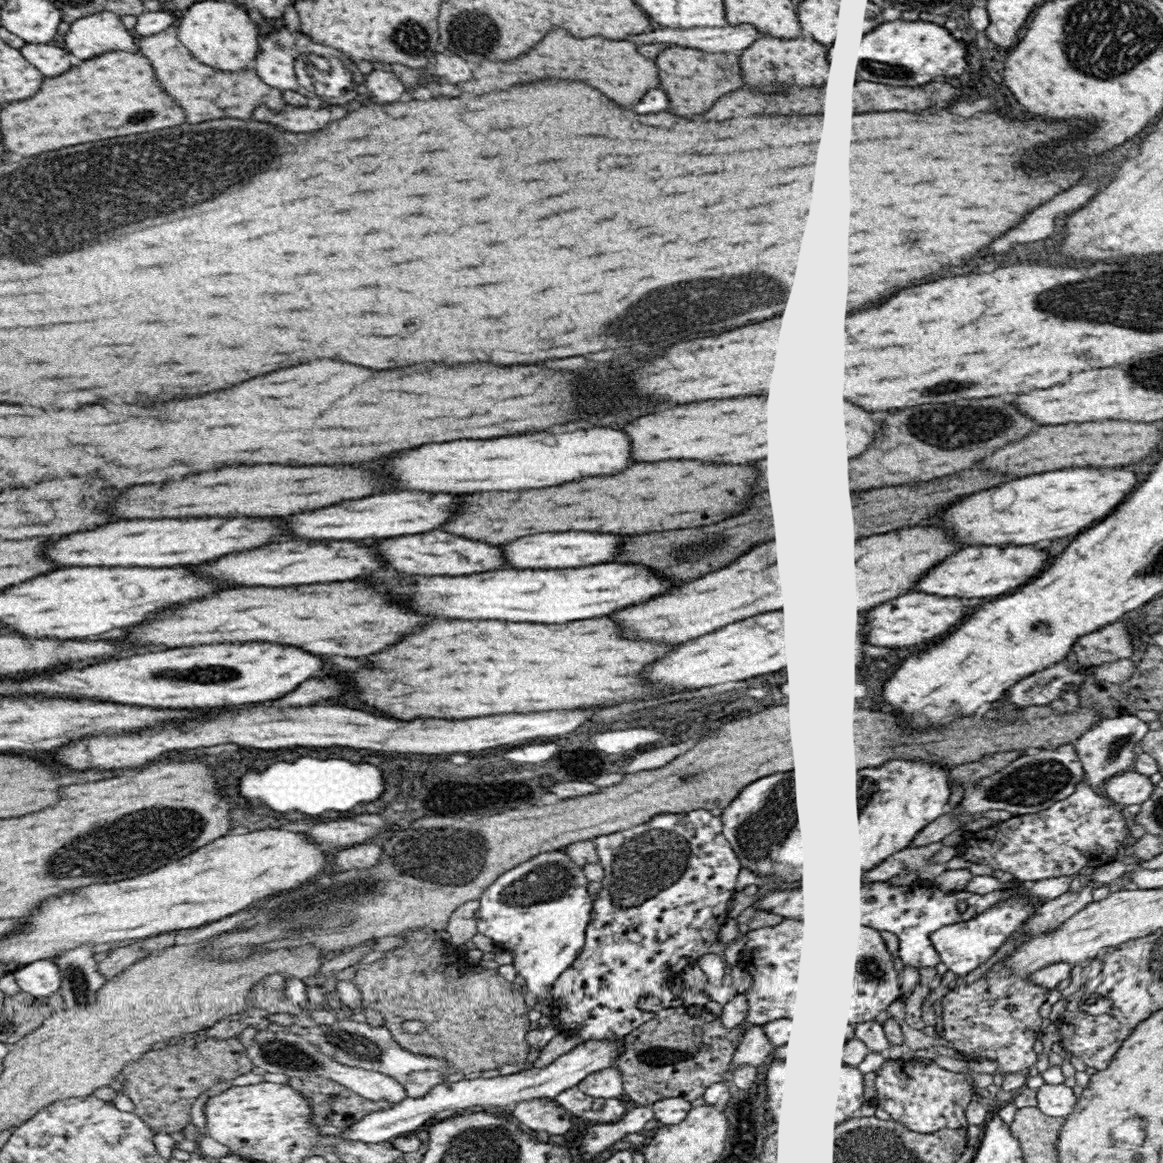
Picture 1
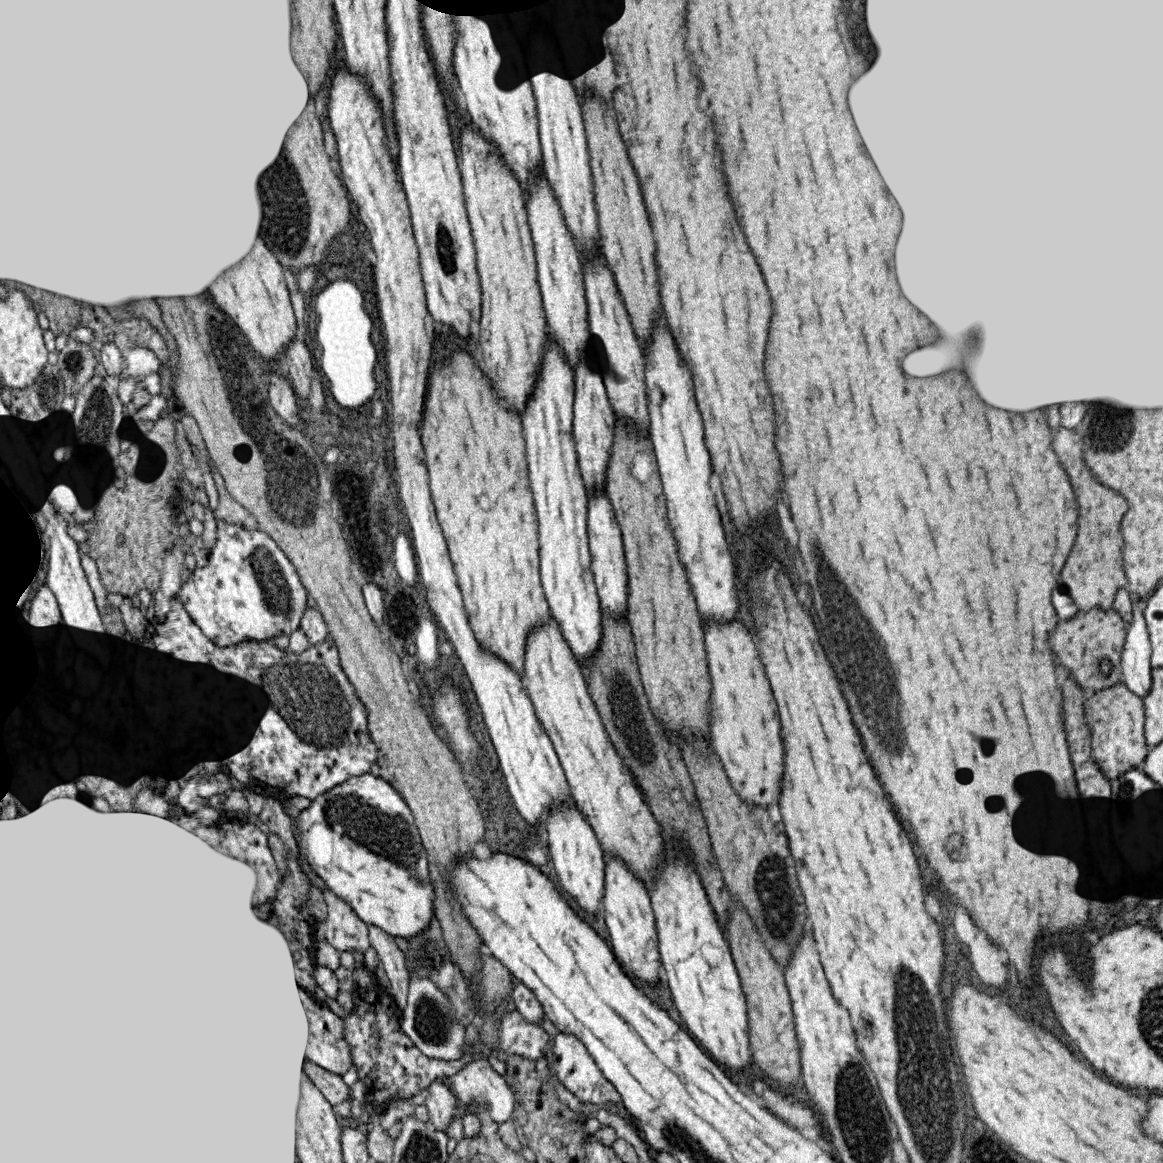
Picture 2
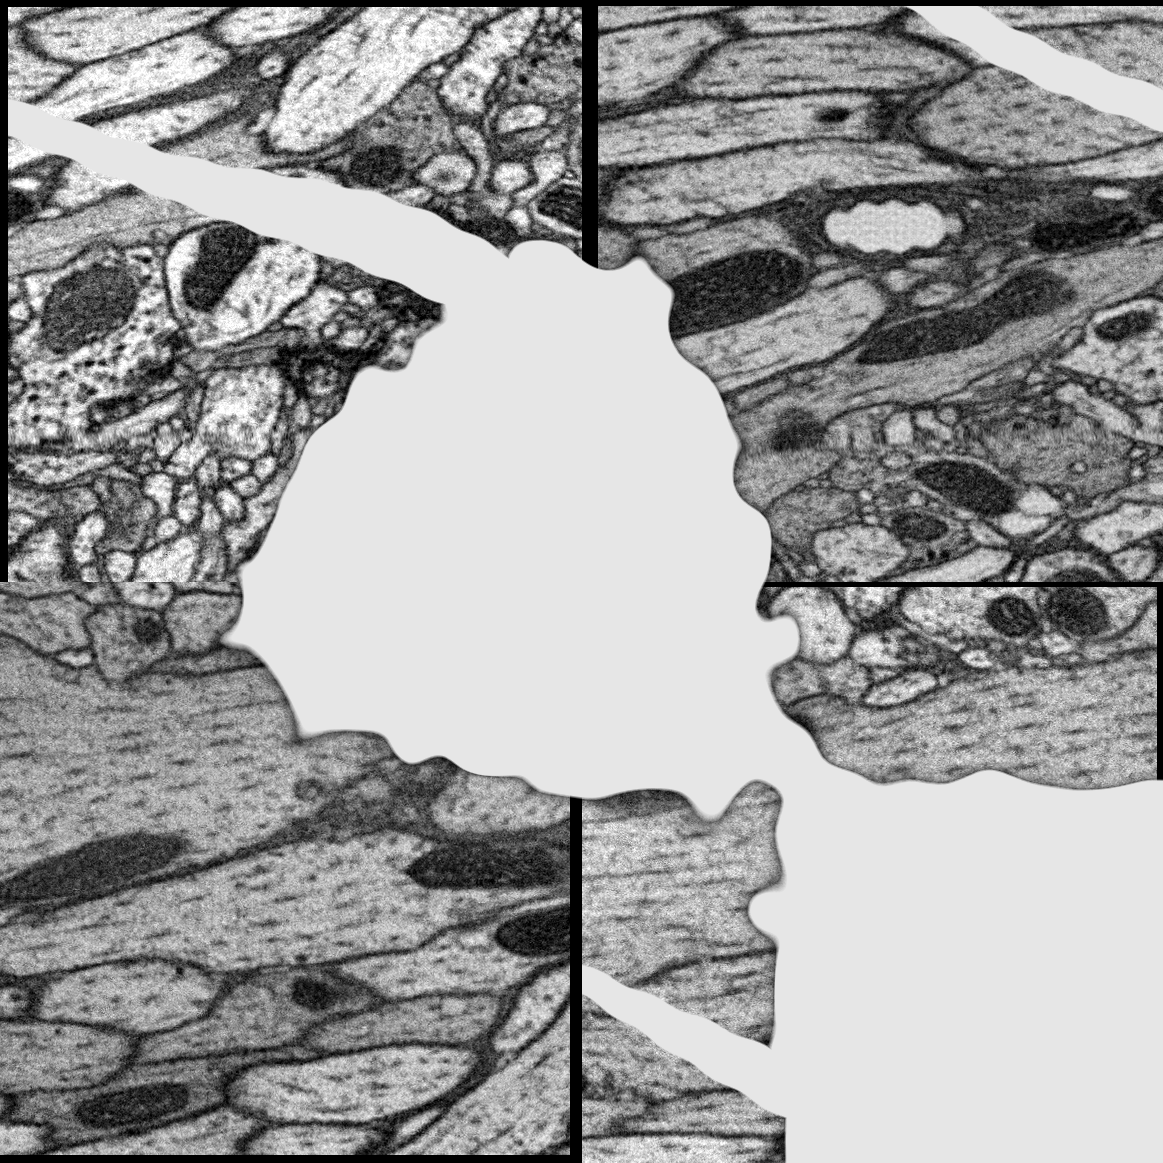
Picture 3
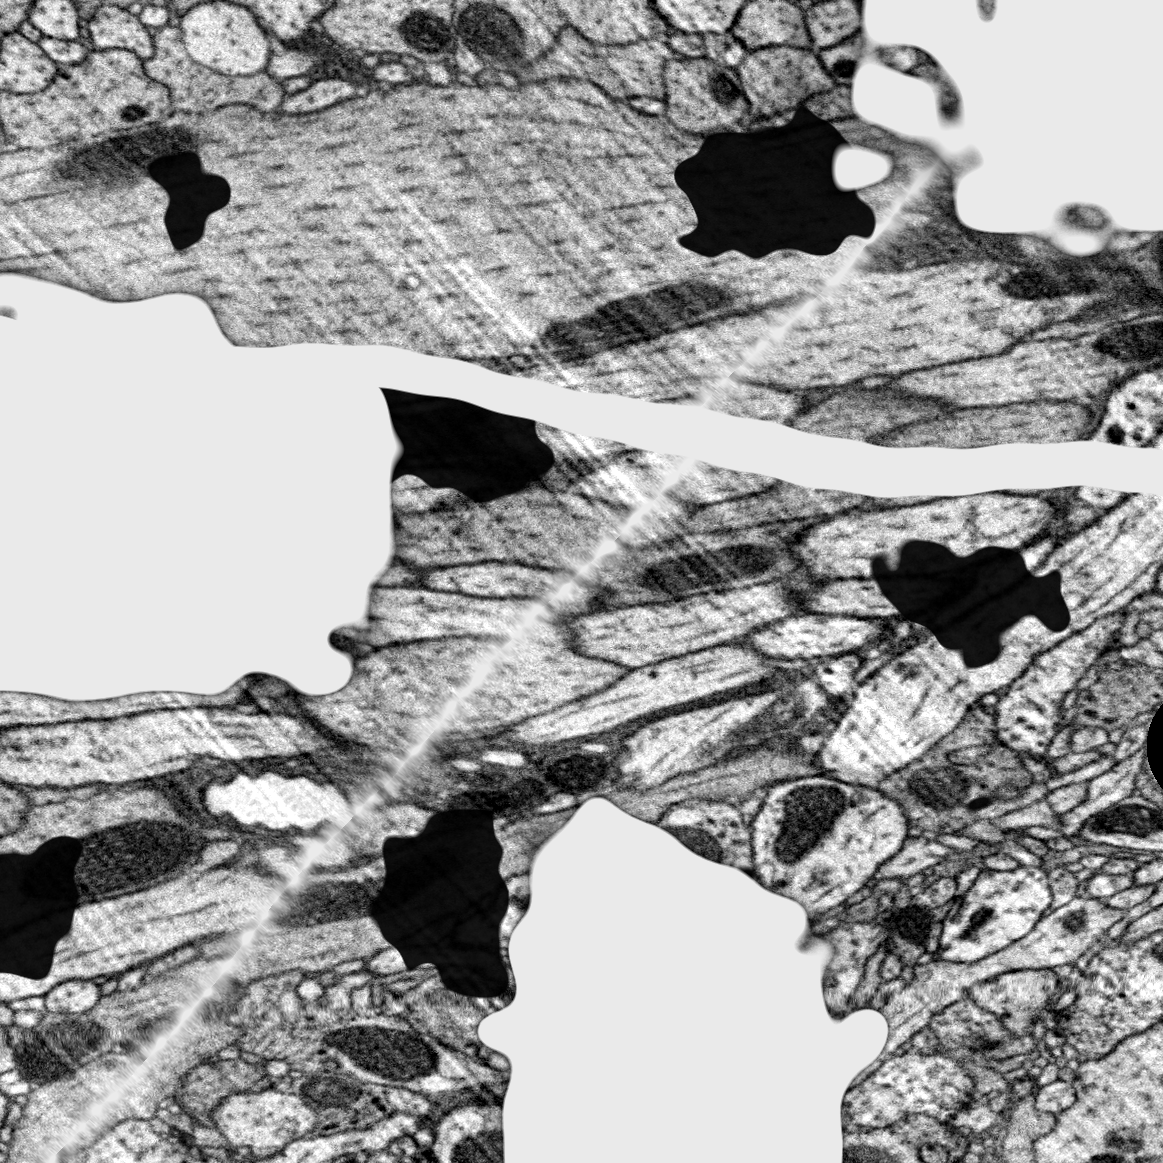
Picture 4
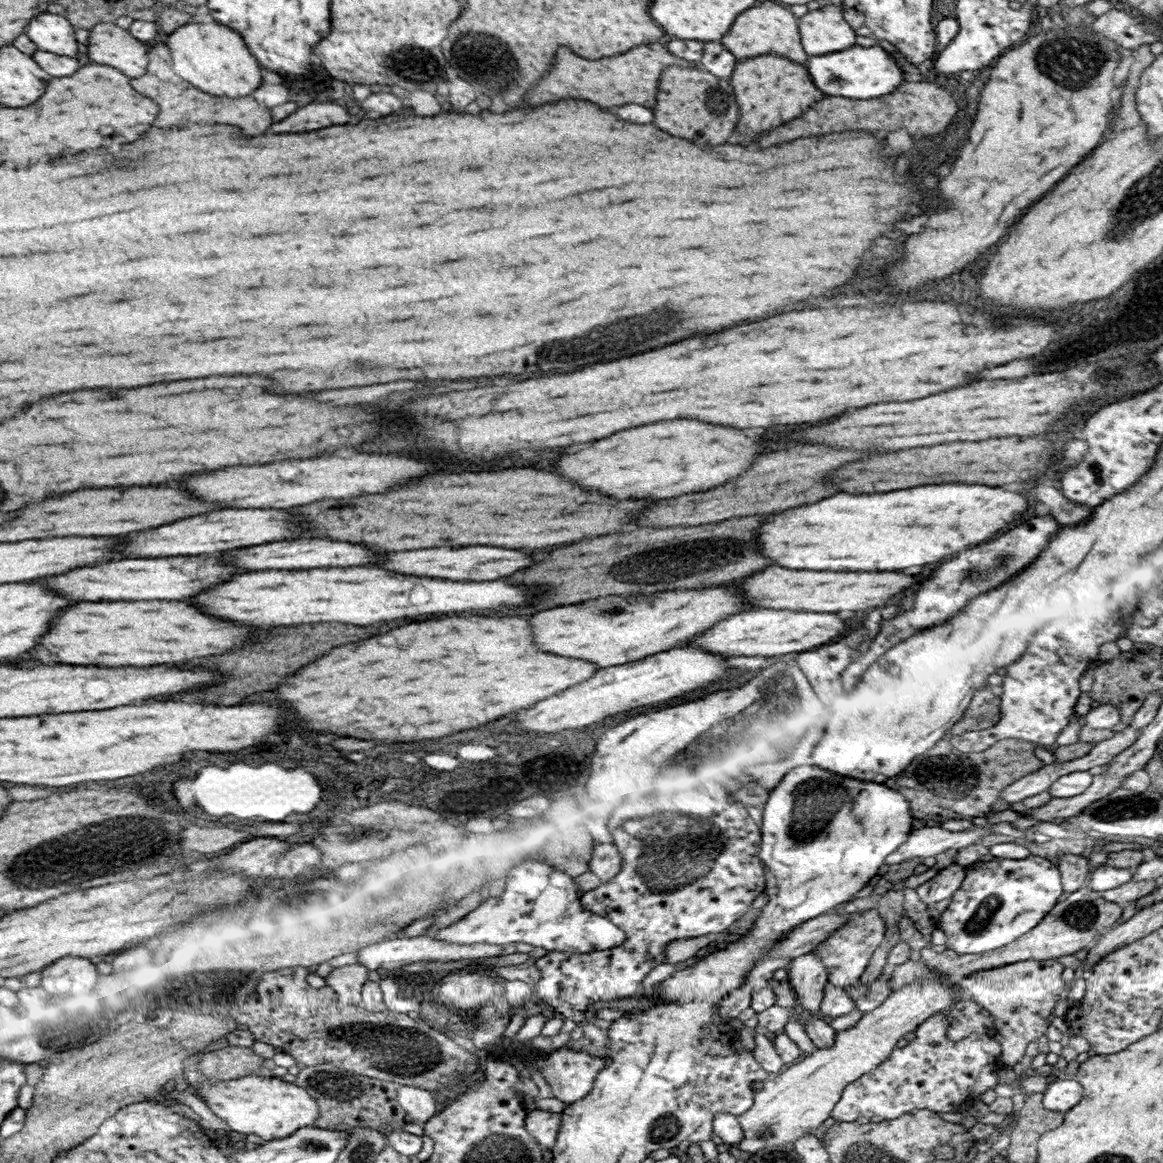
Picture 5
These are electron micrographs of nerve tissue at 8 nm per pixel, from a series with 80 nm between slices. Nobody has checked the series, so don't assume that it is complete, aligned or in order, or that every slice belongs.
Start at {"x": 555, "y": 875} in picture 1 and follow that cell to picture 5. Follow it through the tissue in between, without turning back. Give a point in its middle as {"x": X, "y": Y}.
{"x": 541, "y": 907}

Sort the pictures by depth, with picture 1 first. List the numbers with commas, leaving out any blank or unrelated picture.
1, 2, 3, 4, 5

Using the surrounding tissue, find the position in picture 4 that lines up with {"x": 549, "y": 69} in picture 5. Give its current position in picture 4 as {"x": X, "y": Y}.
{"x": 557, "y": 52}

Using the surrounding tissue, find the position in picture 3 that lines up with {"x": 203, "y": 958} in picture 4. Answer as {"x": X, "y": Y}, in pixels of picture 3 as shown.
{"x": 798, "y": 379}

